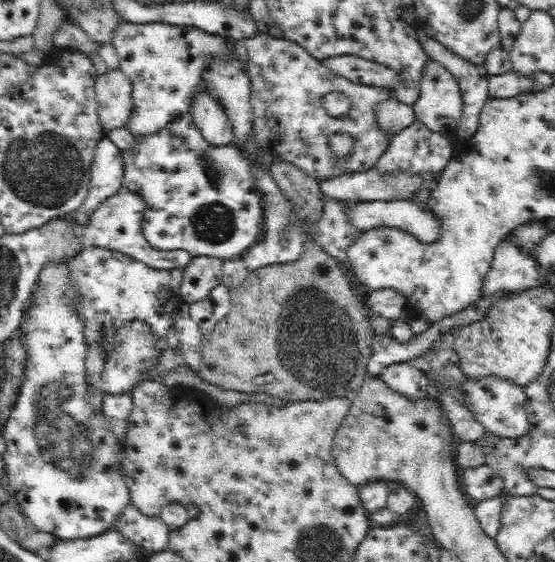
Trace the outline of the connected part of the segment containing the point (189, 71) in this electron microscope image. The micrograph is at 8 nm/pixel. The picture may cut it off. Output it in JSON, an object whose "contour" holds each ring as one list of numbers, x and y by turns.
{"contour":[[165,22,119,23,112,37,120,59,120,70,131,80,133,112,127,128,135,134,157,133,177,117,190,113,193,97,201,89,202,73,211,56,228,60,230,49,225,37,207,33,193,25]]}

